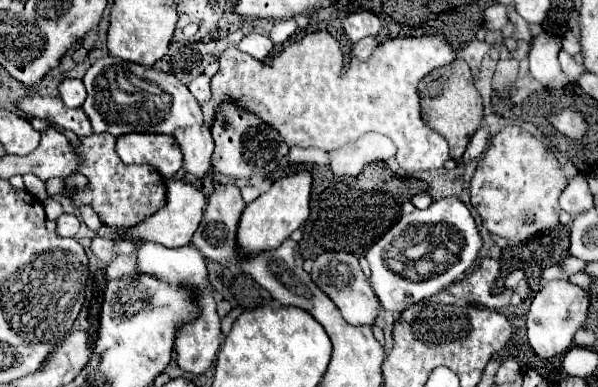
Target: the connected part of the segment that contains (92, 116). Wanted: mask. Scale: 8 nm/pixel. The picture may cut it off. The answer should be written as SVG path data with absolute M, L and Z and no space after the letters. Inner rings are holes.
M104 55L94 65L90 65L82 81L88 93L82 109L96 133L110 133L114 137L134 131L172 135L182 149L186 173L204 179L212 163L210 155L214 149L214 139L208 125L204 123L200 103L190 97L190 91L182 81L154 67L122 61L112 55Z

